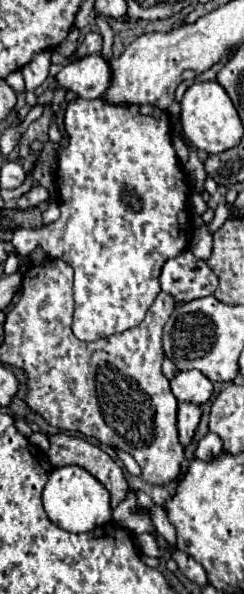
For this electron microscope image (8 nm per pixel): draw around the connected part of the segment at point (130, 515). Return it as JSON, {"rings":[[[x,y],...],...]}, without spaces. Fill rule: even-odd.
{"rings":[[[129,490],[127,498],[113,510],[111,520],[113,520],[117,526],[129,530],[129,532],[135,534],[135,536],[137,536],[137,534],[143,534],[143,532],[149,532],[149,534],[157,536],[157,534],[155,534],[157,530],[155,530],[155,524],[153,524],[151,516],[139,508],[135,490]]]}

